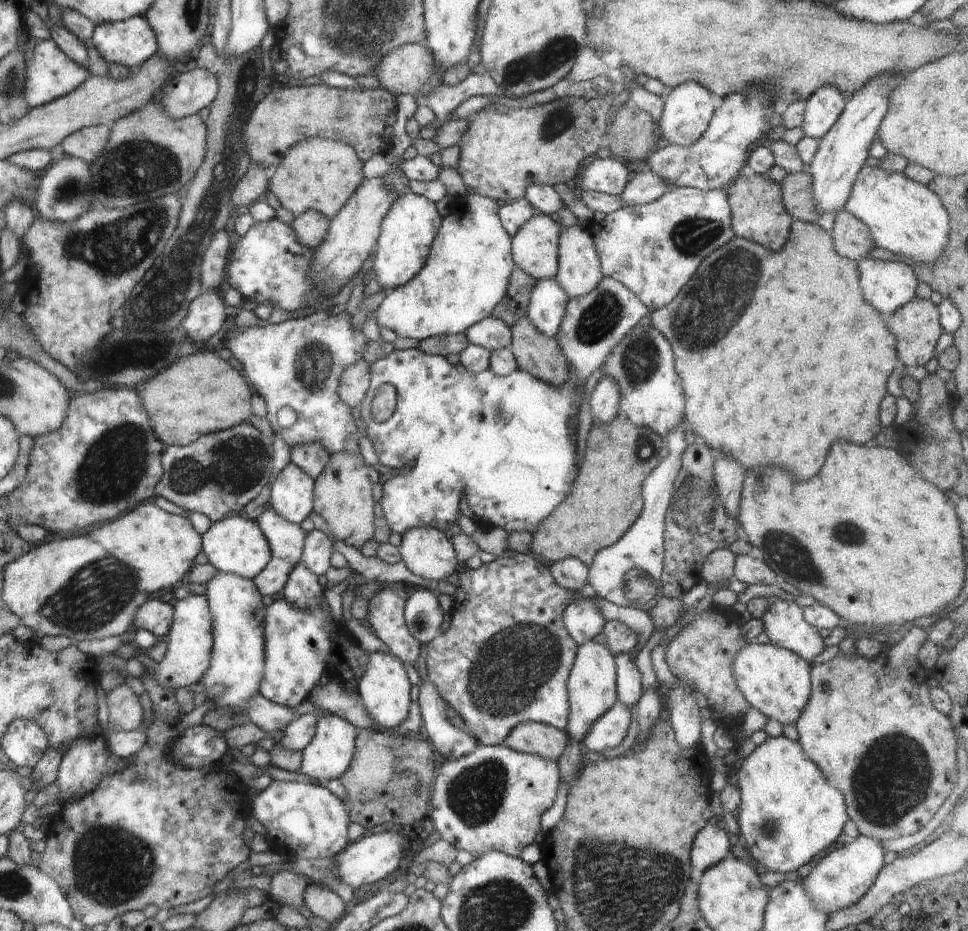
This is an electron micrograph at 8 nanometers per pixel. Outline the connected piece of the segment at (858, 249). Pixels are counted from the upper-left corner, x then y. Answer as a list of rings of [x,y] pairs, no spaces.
[[[846,210],[837,212],[834,219],[834,228],[829,232],[832,244],[838,256],[850,258],[867,258],[868,252],[875,248],[870,236],[870,230],[856,216]]]

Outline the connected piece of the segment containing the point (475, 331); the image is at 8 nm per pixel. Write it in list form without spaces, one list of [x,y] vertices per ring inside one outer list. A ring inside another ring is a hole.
[[[494,316],[484,317],[478,324],[471,325],[465,334],[471,345],[482,346],[490,352],[510,348],[512,342],[511,328]]]

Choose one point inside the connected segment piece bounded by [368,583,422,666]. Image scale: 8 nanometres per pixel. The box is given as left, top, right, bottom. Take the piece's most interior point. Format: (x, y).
(385, 614)

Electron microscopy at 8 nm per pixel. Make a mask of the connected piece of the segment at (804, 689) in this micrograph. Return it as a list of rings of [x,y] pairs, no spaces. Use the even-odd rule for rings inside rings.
[[[750,641],[734,656],[733,676],[737,688],[748,702],[770,720],[784,726],[794,725],[802,716],[811,696],[810,665],[774,644]]]

